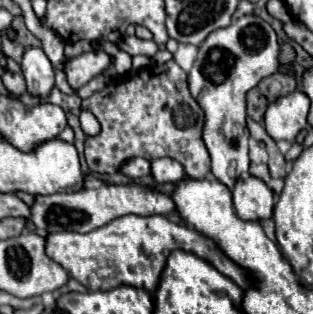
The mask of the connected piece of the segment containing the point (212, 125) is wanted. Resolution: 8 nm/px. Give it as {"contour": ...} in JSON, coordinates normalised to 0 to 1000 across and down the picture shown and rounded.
{"contour":[[[773,51],[728,89],[677,102],[639,140],[633,185],[601,236],[607,293],[658,363],[652,452],[677,497],[677,554],[728,599],[748,599],[754,567],[792,548],[786,293],[888,223],[888,159],[888,115],[856,70],[818,51]]]}

